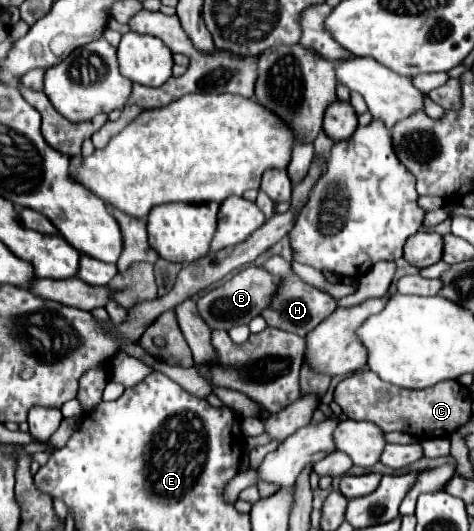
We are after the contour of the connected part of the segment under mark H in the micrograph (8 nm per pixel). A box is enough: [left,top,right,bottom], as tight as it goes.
[262,254,336,336]

